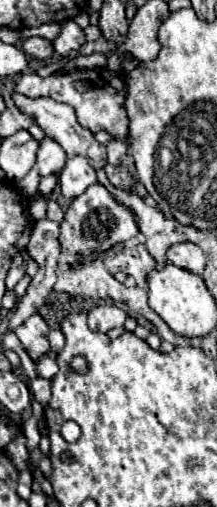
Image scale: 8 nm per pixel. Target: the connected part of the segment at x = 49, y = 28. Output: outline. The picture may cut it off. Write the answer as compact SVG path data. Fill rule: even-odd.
M44 23L44 25L40 25L40 27L30 27L30 29L22 29L20 31L20 39L18 39L18 43L16 43L16 47L24 41L24 39L28 39L28 37L42 37L42 39L48 39L48 41L54 41L56 37L58 37L58 33L60 33L60 25L58 23Z

